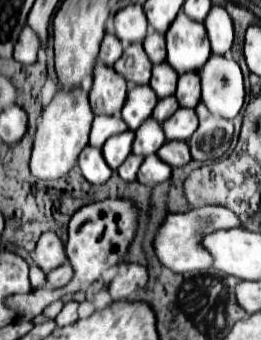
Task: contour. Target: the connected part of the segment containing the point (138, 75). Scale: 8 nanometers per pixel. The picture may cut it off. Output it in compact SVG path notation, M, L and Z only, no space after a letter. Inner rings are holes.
M133 43L125 49L123 57L115 63L115 71L133 85L147 85L151 79L151 61L141 43Z

